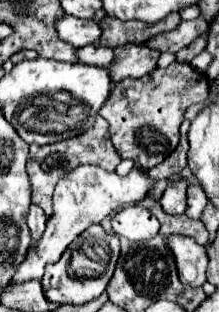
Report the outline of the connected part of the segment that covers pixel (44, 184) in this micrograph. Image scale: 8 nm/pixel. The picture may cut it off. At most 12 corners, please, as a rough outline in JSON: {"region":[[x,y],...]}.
{"region":[[108,122],[48,146],[30,144],[26,166],[32,204],[52,216],[52,192],[66,170],[120,156]]}

